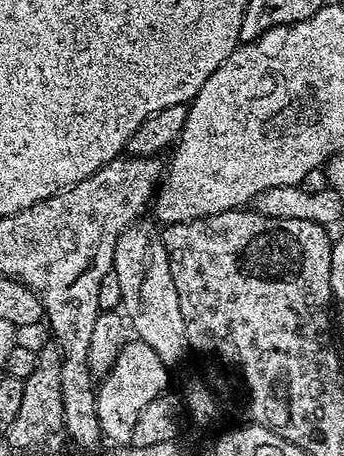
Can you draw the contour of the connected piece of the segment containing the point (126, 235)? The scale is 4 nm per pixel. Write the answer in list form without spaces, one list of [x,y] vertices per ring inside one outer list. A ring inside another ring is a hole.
[[[145,219],[128,225],[119,235],[119,243],[115,243],[115,259],[113,260],[113,274],[119,279],[121,292],[120,308],[127,318],[127,325],[133,329],[136,336],[147,343],[163,364],[176,367],[185,357],[185,352],[190,352],[189,336],[183,323],[183,311],[179,311],[179,291],[175,291],[175,279],[171,279],[171,263],[161,242],[161,234],[156,224],[148,225]]]

